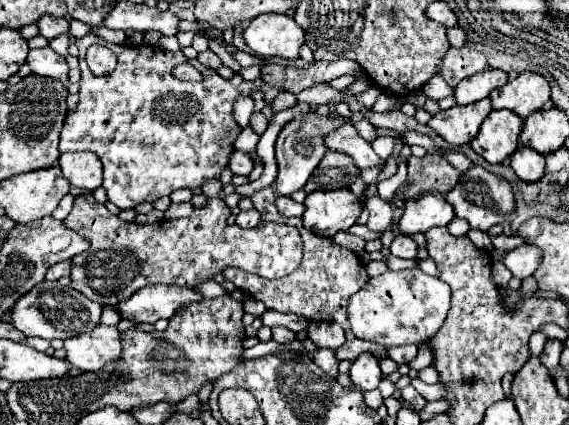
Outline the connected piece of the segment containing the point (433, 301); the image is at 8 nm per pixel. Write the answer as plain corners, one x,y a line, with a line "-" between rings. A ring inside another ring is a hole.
402,269
386,271
368,279
368,283
348,301
348,321
358,339
366,339
384,347
406,343
422,345
428,343
442,327
448,309
450,287
444,281
430,277
420,269

